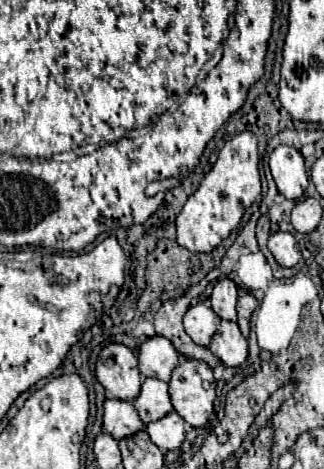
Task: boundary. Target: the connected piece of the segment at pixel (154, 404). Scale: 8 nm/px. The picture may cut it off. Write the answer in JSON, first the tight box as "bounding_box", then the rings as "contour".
{"bounding_box":[133,378,173,422],"contour":[[[145,378],[139,396],[133,400],[133,406],[137,408],[143,422],[155,422],[173,412],[173,404],[169,400],[169,388],[167,382],[161,382],[157,378]]]}

